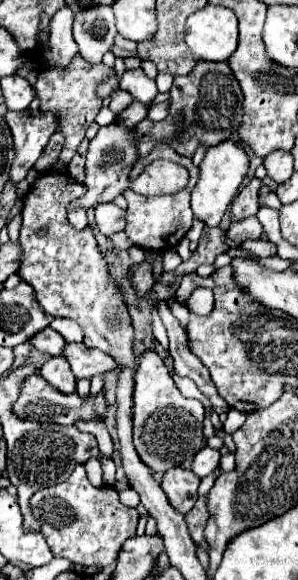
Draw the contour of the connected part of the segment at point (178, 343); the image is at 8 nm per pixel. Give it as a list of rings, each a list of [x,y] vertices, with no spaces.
[[[167,301],[159,303],[159,315],[161,315],[161,321],[163,321],[163,325],[167,329],[167,335],[169,335],[169,353],[171,353],[173,363],[175,363],[175,373],[179,377],[189,377],[199,387],[199,391],[211,401],[211,407],[213,407],[215,413],[221,415],[221,413],[229,411],[229,405],[219,397],[207,367],[189,351],[187,335],[181,329],[179,321],[169,311]]]

